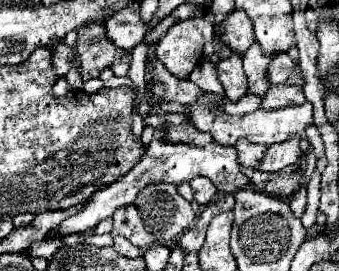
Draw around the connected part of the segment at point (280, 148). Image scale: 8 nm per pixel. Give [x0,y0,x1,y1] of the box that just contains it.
[259,136,303,172]

